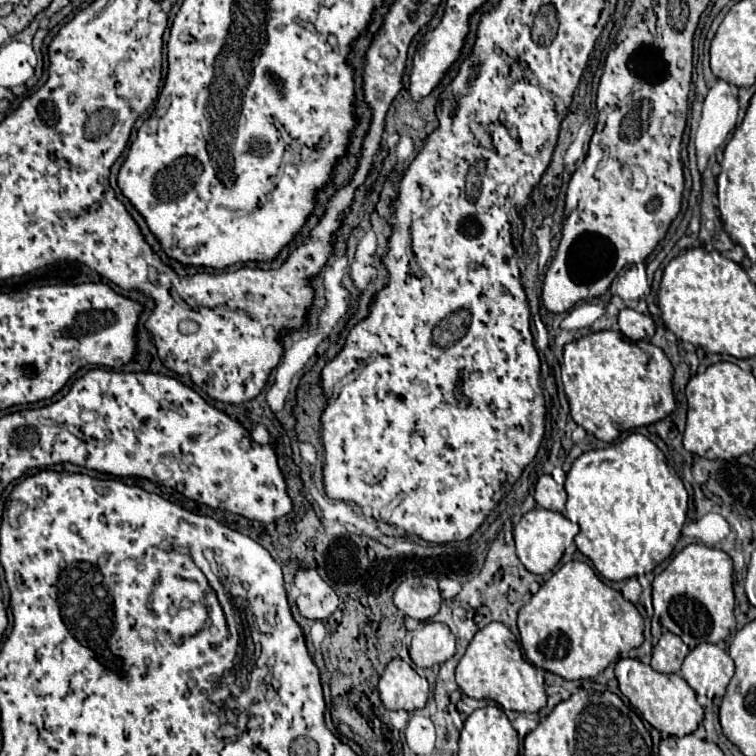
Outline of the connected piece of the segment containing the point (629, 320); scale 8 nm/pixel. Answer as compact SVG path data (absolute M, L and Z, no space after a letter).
M621 309L619 311L619 327L621 333L631 341L651 339L655 333L655 323L649 315L643 315L635 309Z

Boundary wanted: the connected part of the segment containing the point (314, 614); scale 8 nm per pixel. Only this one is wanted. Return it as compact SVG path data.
M299 567L293 585L299 589L297 607L307 619L327 619L339 605L337 593L321 579L321 575L309 567Z

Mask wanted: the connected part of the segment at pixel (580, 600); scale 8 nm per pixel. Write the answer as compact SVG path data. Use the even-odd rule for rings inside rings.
M569 561L553 577L541 585L541 589L531 597L531 601L519 611L519 633L521 633L521 647L527 659L545 671L561 675L563 679L587 679L597 677L605 671L611 661L621 659L631 649L643 643L643 617L639 615L637 607L623 599L623 595L605 585L597 573L581 561Z

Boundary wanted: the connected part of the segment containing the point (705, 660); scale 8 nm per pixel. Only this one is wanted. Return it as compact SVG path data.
M701 643L685 657L681 677L697 693L697 697L715 699L725 695L733 671L735 665L727 651L711 643Z

